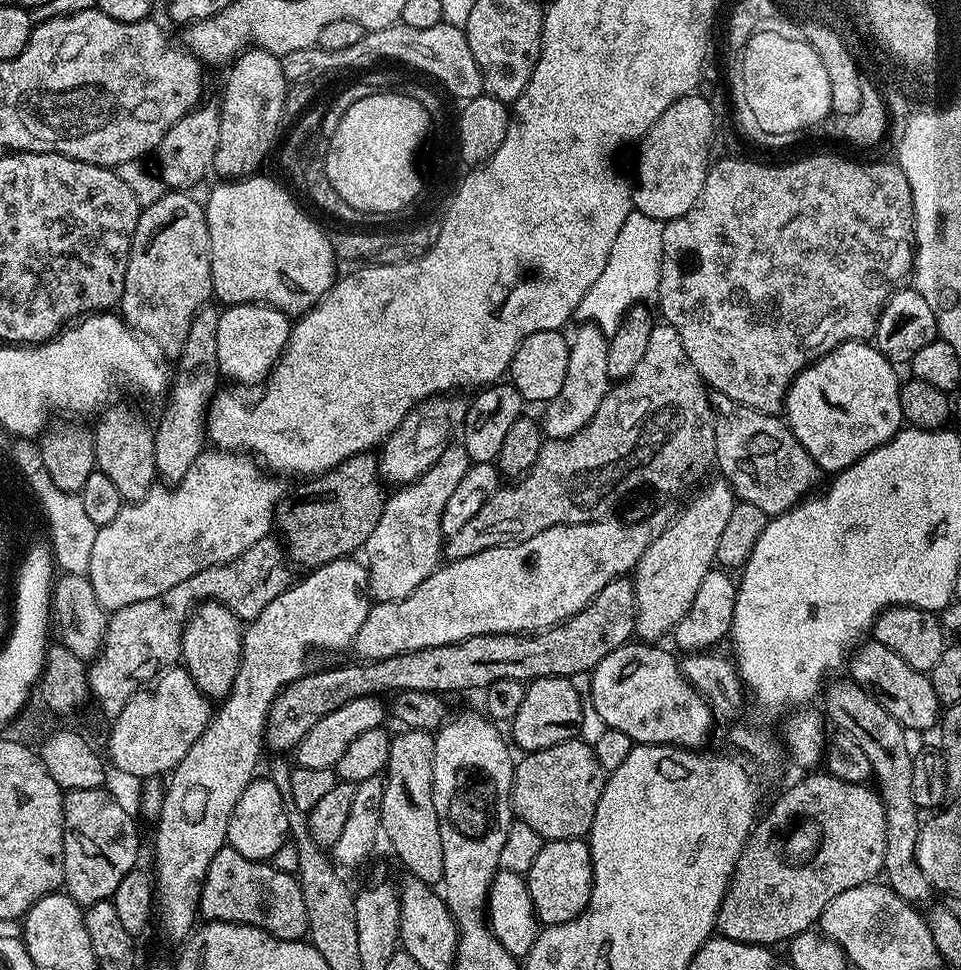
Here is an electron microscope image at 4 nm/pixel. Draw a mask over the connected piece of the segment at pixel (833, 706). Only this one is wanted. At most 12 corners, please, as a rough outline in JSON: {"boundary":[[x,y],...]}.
{"boundary":[[843,678],[827,719],[870,758],[886,810],[888,887],[913,906],[933,888],[916,862],[921,819],[907,731]]}

